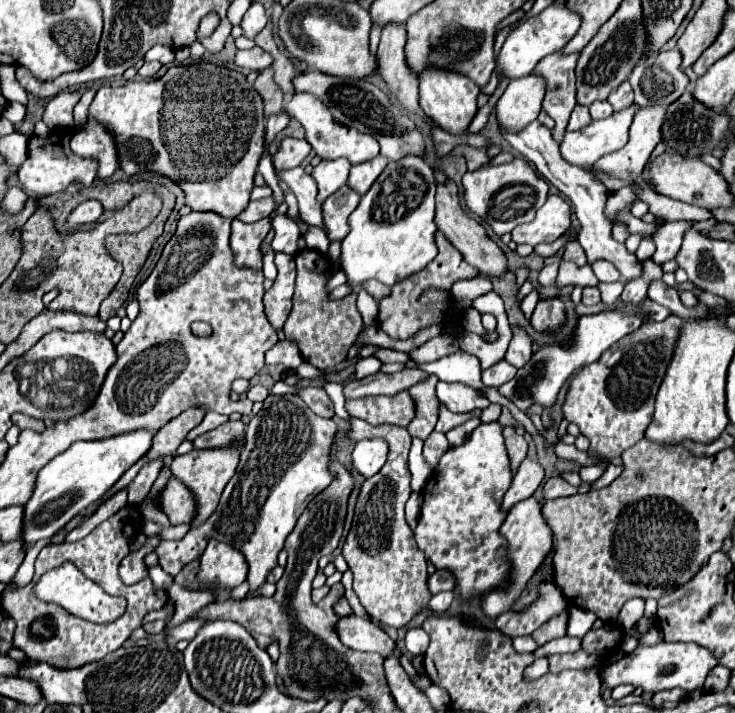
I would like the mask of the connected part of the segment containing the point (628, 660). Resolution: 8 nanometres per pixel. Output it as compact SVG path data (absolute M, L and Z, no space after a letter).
M662 642L658 646L638 646L632 655L623 657L604 671L604 687L613 689L620 684L632 684L652 694L660 690L672 690L672 688L682 688L686 692L692 692L704 684L706 674L716 664L718 660L698 644Z

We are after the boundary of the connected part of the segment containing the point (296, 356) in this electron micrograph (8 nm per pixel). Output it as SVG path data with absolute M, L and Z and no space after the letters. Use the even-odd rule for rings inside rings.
M284 338L284 344L274 344L265 354L265 364L282 364L288 370L296 370L302 364L302 354L298 342Z

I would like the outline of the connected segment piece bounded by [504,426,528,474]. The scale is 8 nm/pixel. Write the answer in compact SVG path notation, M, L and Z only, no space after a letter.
M506 426L504 428L504 440L506 440L506 448L508 448L508 456L510 456L510 468L512 468L512 474L516 474L516 468L522 464L522 460L526 458L526 452L528 452L528 444L526 440L516 434L516 430L512 426Z

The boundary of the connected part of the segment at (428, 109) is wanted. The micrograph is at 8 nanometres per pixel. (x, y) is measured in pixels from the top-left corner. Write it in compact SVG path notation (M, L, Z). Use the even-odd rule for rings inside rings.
M428 68L420 74L420 106L424 112L446 132L452 134L464 134L468 126L472 124L474 116L478 114L478 96L480 88L472 84L466 76L458 72L446 72L440 68Z

